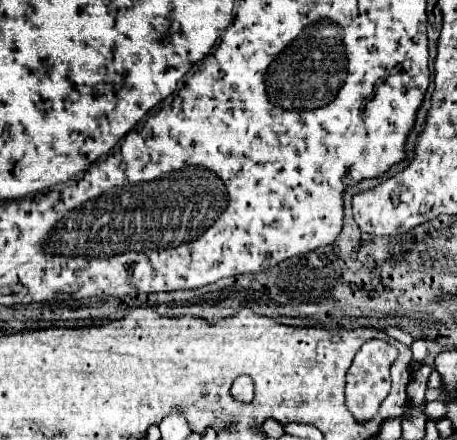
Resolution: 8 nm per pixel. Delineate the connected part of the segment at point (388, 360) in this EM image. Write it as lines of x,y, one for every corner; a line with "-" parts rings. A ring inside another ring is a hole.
368,340
358,350
346,374
346,406
358,421
364,422
373,418
390,392
390,366
394,364
396,356
398,356
398,350
392,344
382,340

